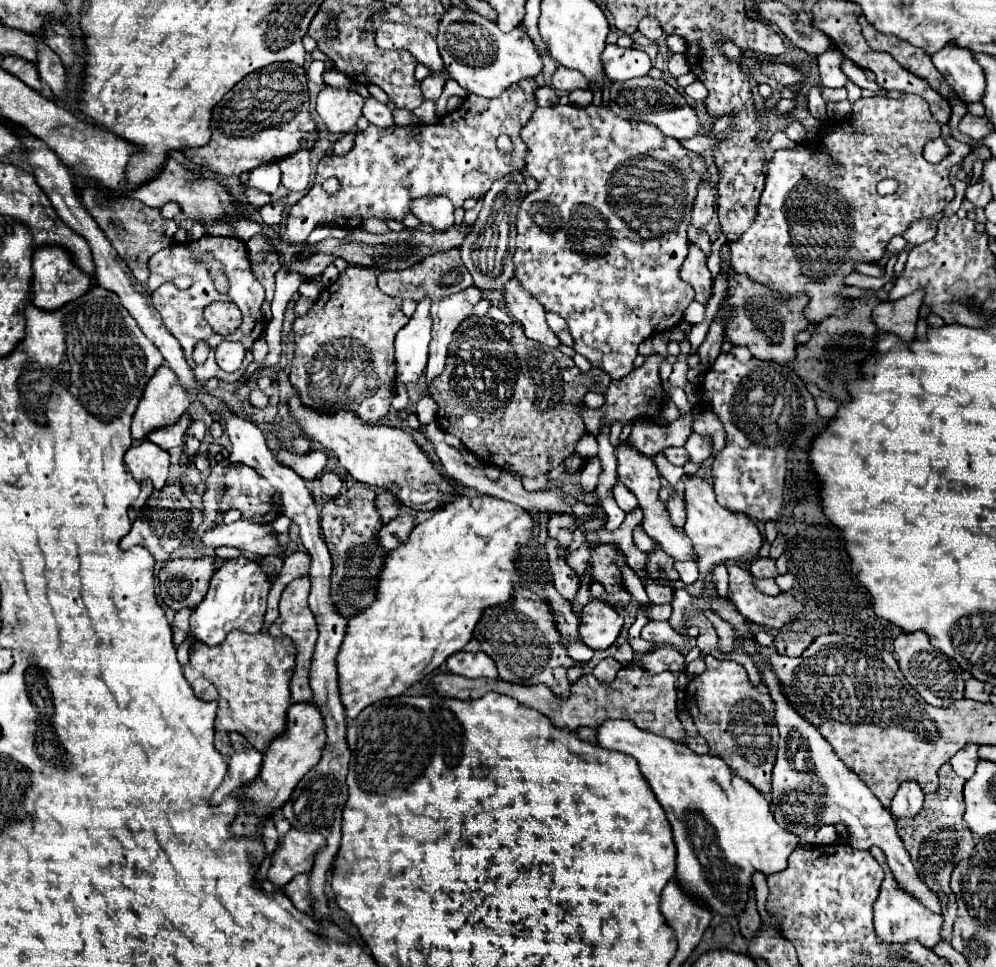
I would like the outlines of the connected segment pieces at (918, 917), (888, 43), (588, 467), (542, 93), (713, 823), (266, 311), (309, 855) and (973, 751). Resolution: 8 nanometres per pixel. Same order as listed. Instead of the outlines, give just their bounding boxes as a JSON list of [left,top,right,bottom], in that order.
[[870,846,942,949],[858,15,954,97],[580,457,602,491],[536,87,558,107],[596,719,800,915],[254,249,280,321],[268,829,326,887],[950,743,978,779]]

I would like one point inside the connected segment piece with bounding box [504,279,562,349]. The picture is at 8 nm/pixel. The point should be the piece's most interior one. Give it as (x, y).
(526, 310)

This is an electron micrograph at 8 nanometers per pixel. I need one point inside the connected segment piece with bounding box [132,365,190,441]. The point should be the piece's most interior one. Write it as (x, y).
(164, 401)

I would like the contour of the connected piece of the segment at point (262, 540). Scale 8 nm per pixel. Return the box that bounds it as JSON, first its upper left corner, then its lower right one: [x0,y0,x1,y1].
[200,519,280,555]

